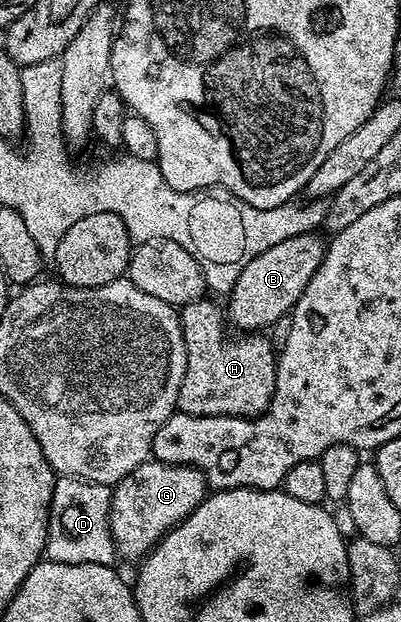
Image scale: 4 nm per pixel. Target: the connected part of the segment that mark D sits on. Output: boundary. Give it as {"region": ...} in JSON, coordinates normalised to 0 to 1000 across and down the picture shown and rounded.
{"region":[[[145,765],[135,775],[135,799],[125,804],[125,846],[112,892],[140,907],[272,907],[289,900],[284,868],[274,863],[274,793],[259,778],[197,772],[192,765]]]}

